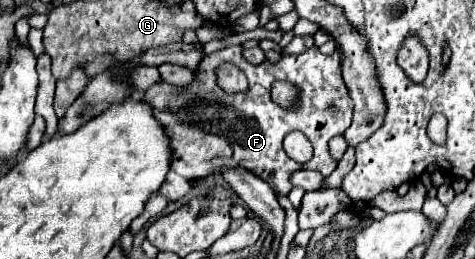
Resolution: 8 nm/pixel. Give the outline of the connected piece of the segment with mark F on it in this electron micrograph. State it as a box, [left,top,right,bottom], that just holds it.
[144,45,352,201]

